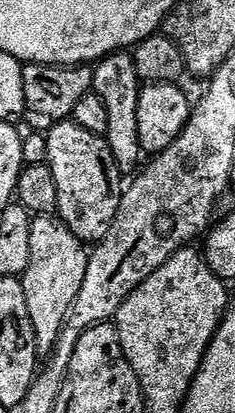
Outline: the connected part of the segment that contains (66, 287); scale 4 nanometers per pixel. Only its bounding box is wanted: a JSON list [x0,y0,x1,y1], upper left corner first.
[21,216,88,354]

